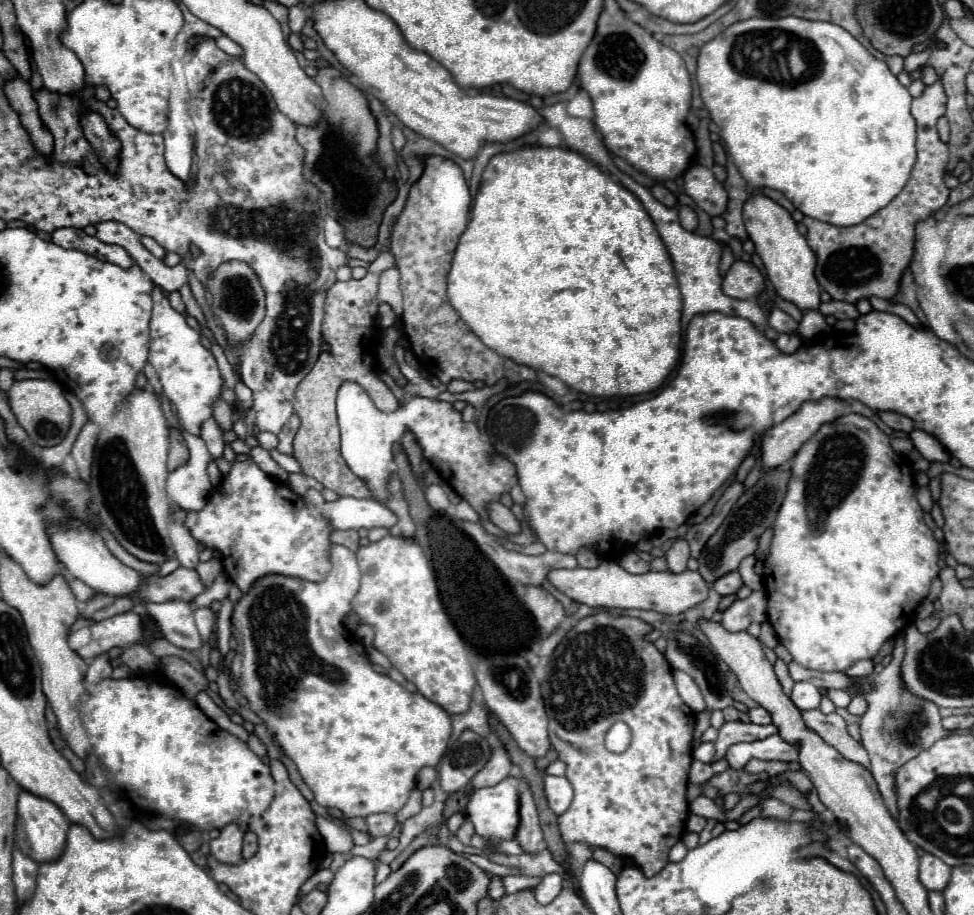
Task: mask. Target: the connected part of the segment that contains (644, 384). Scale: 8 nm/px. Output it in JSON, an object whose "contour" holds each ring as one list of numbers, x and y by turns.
{"contour":[[526,146,514,152,498,154,488,162,482,174,480,190,474,198,468,228,460,236,452,260,452,270,448,272,448,298,458,316,488,348,496,350,504,358,514,360,516,364,524,364,532,370,560,378,572,390,588,396,610,398,653,393,662,387,679,363,682,346,682,298,672,260,668,258,668,250,656,234,656,226,652,226,652,220,640,206,640,200,630,190,624,190,624,186,620,186,608,174,604,174,594,162,586,160,584,156,572,150]]}

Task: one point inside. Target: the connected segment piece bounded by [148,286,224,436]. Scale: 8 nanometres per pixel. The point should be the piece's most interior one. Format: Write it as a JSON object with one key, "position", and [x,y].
{"position":[190,379]}

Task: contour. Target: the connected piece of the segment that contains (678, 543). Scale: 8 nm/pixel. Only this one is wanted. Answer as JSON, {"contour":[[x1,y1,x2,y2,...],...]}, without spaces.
{"contour":[[684,538,674,540,674,544,670,546,670,550,666,552,666,560,668,560,668,570,672,572,684,572,686,570,686,562,690,558,690,550,684,542]]}

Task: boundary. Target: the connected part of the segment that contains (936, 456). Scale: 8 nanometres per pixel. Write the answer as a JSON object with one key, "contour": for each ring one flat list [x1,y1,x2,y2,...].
{"contour":[[914,430,910,432,910,438,914,442,914,446,918,448,918,452,930,460,930,462,948,462,948,452,944,450,944,446,940,446,940,442,936,438,932,438,930,434,922,432,922,430]]}

